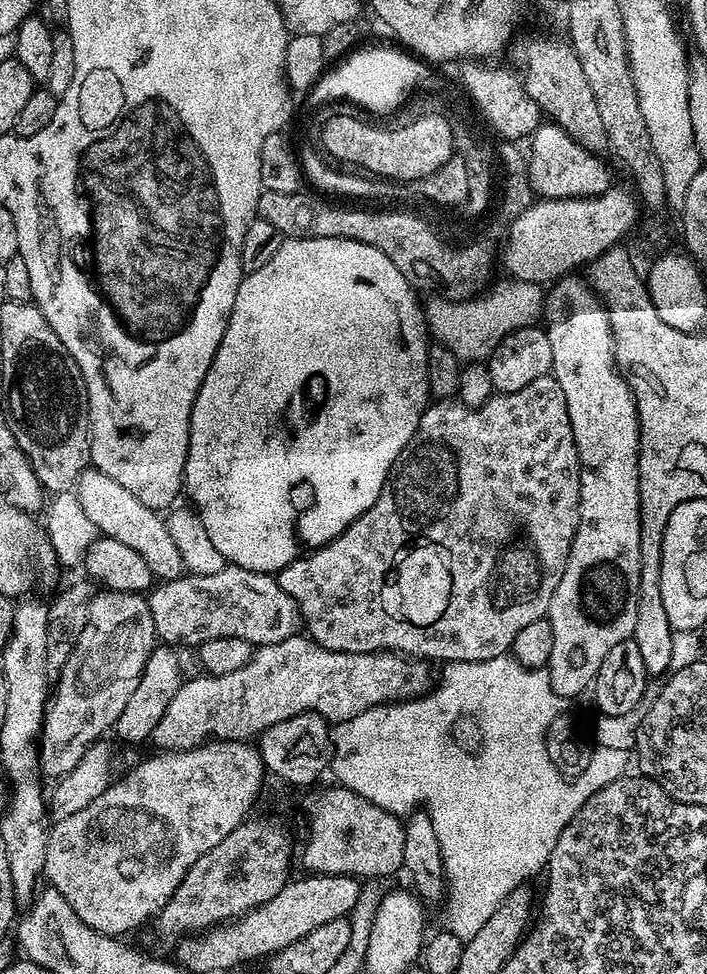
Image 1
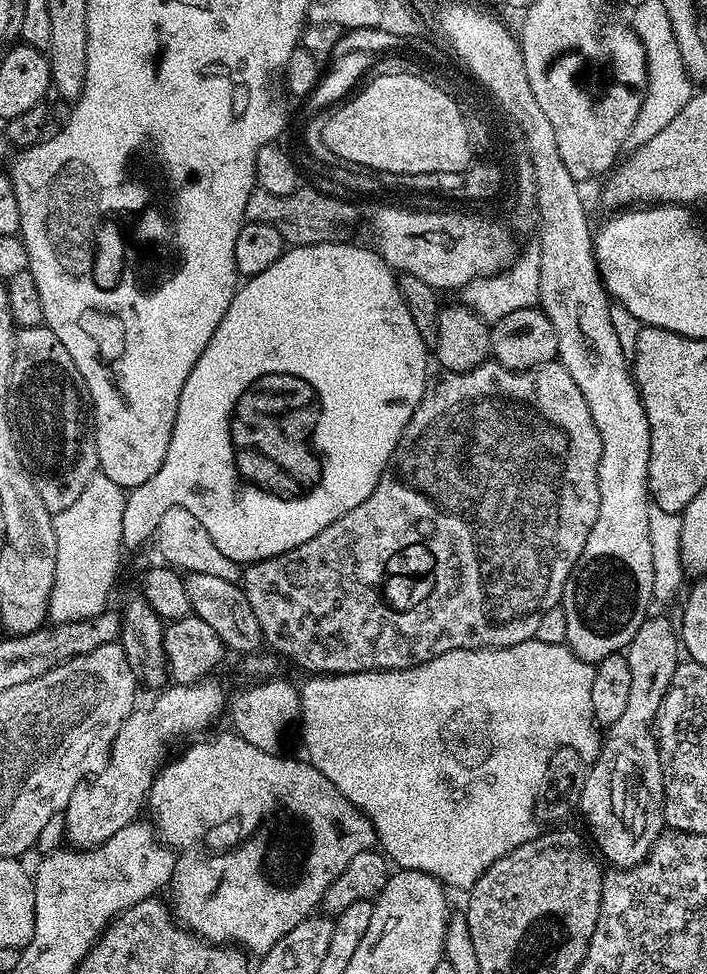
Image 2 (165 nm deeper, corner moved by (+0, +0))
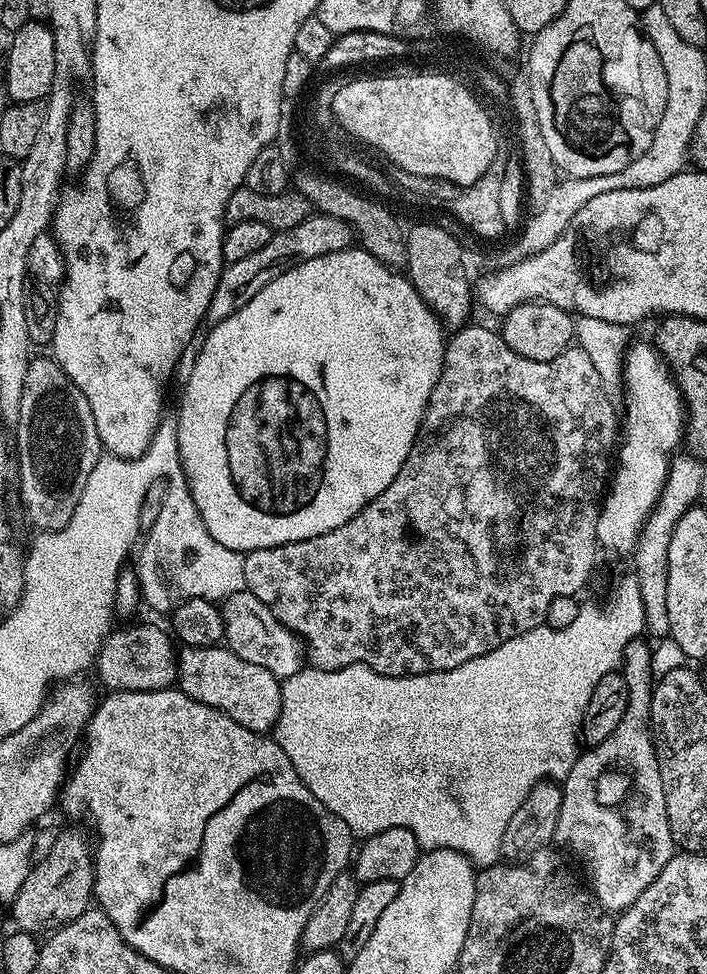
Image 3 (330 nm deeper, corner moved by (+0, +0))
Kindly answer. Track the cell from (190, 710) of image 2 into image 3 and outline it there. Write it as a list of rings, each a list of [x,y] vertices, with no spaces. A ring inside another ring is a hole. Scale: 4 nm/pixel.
[[[61,831],[46,858],[33,863],[22,890],[10,902],[15,927],[40,934],[43,928],[55,929],[69,924],[90,906],[94,896],[94,852],[80,832]]]

